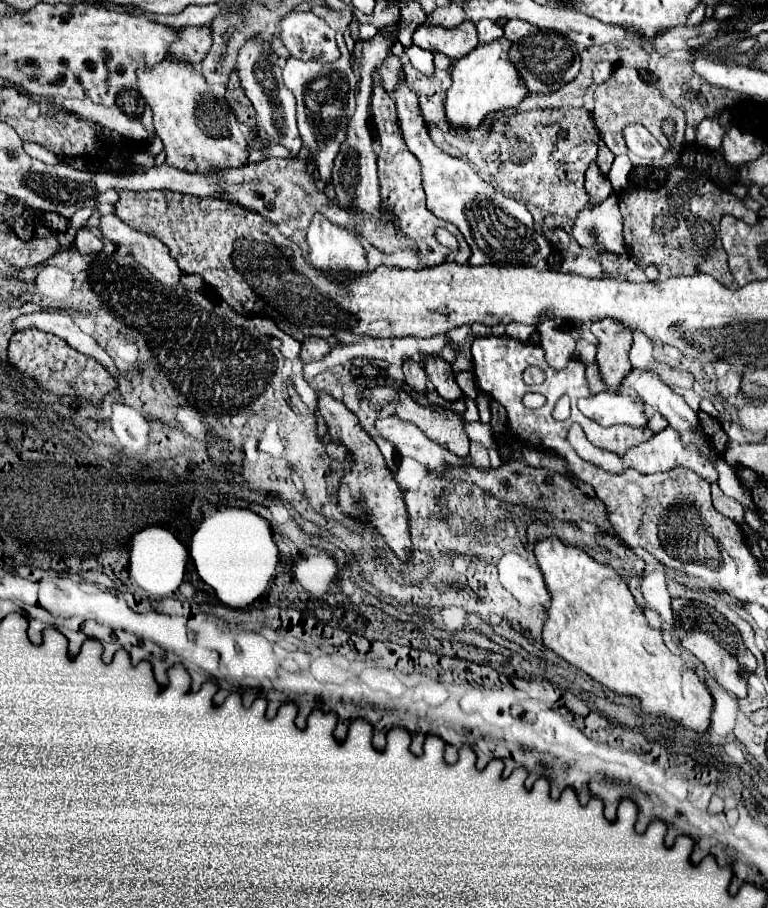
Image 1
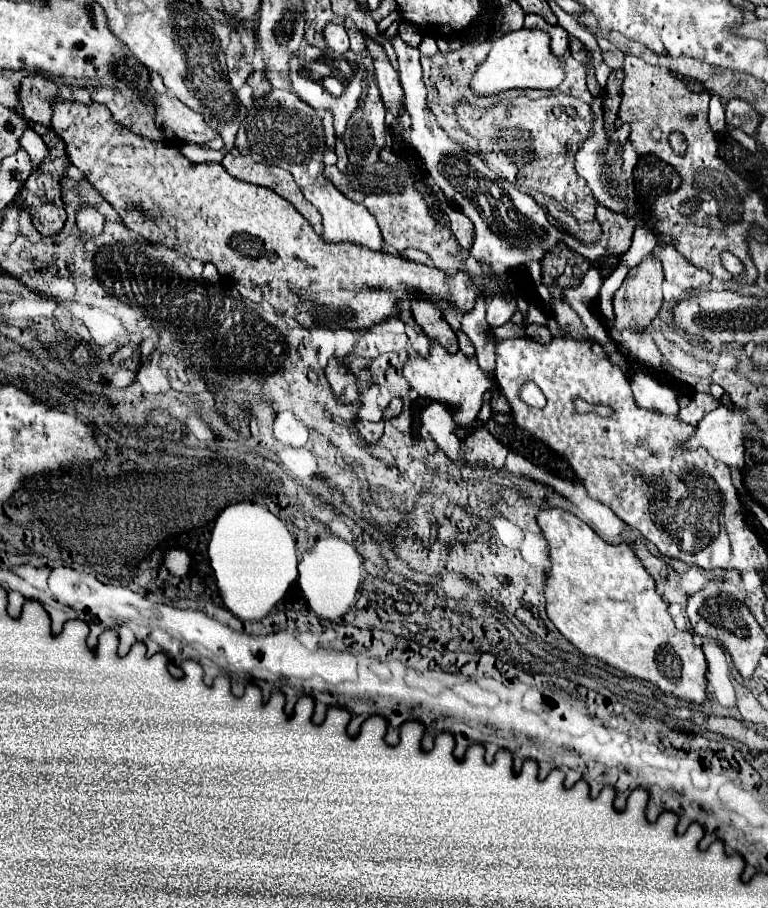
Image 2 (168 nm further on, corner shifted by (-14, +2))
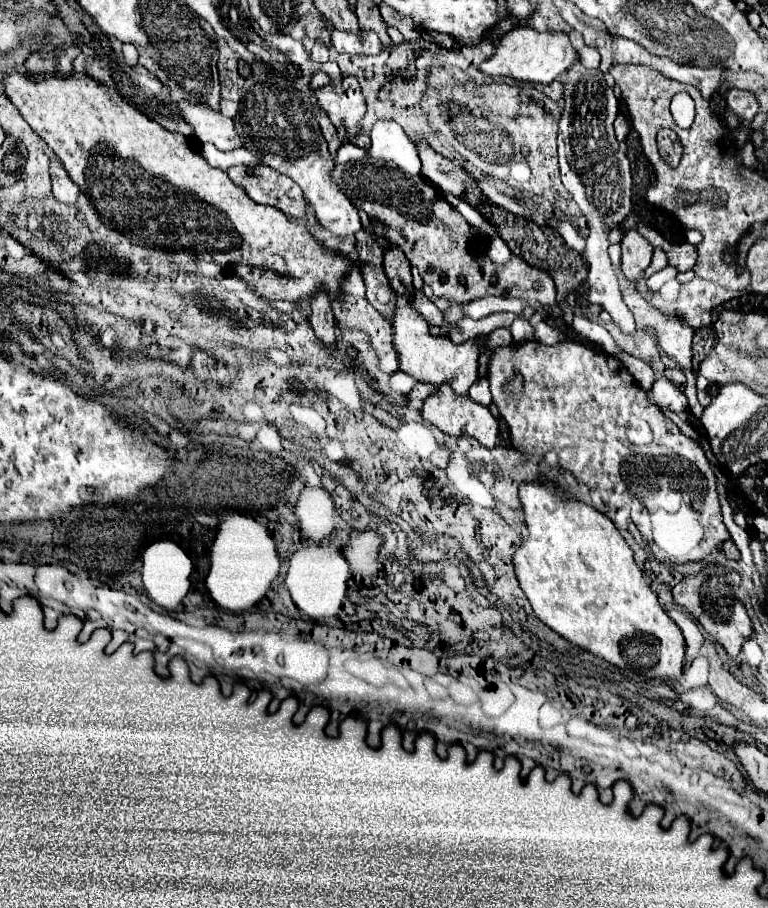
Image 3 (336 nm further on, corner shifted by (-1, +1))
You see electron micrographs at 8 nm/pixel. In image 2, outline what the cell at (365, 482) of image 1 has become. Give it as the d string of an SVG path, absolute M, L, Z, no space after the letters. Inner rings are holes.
M335 357L329 359L325 367L327 381L331 383L331 391L335 391L335 397L341 403L355 403L359 399L359 389L357 389L357 377Z

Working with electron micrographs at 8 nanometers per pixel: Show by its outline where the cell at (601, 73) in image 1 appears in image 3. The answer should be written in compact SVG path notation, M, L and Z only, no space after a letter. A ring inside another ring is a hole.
M574 64L566 72L564 98L562 98L562 116L558 120L558 162L562 184L574 196L582 214L588 220L590 236L586 238L584 258L590 266L590 302L600 304L610 312L612 322L622 328L626 334L636 330L634 316L622 300L618 280L614 276L610 258L608 258L608 234L618 226L632 210L632 174L626 154L620 152L618 140L614 136L614 120L618 114L618 100L612 88L606 84L600 70L588 70L582 64Z

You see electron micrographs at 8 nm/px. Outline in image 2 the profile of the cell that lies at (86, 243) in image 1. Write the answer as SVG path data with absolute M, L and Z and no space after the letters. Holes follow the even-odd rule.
M79 209L79 213L77 213L77 225L79 225L79 229L83 233L97 237L97 235L103 233L105 219L95 209Z

